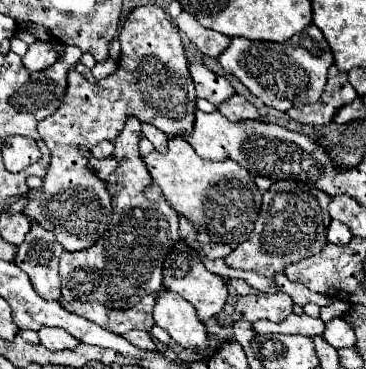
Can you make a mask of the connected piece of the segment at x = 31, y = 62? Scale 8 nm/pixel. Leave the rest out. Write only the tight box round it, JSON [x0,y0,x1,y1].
[23,41,57,71]

